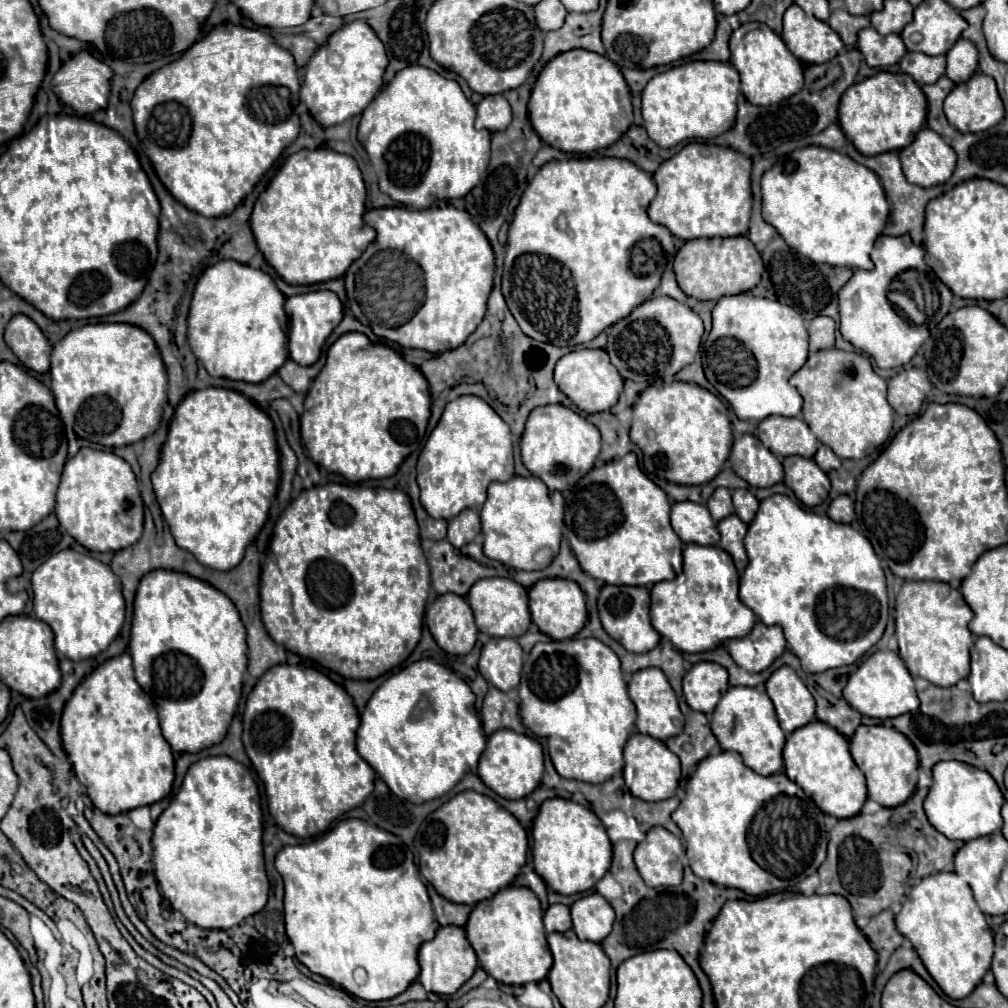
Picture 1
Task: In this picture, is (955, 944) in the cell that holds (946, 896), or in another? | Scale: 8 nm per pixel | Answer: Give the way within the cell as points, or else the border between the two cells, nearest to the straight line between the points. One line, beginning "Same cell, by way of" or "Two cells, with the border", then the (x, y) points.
Same cell, by way of (939, 890), (940, 915), (945, 926)

